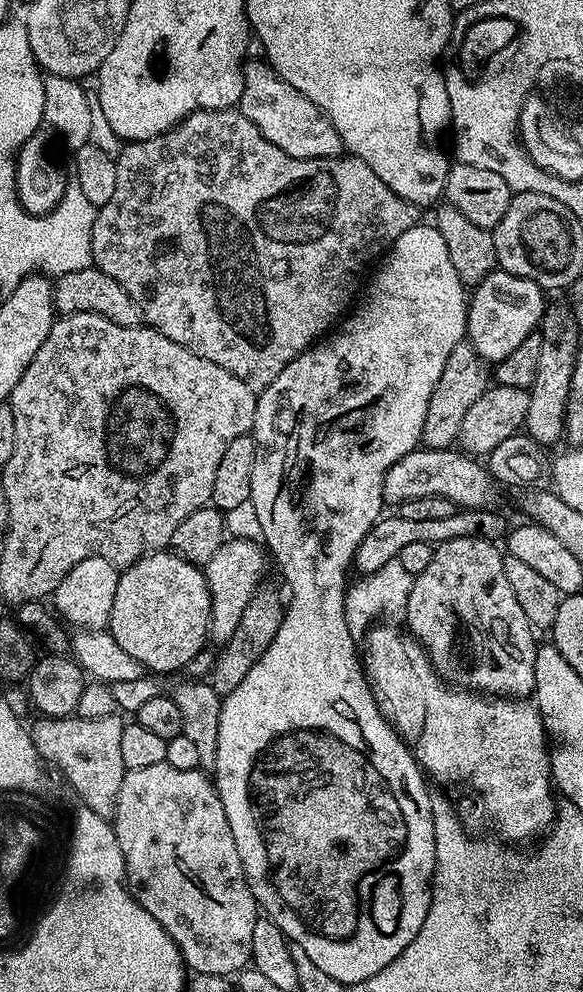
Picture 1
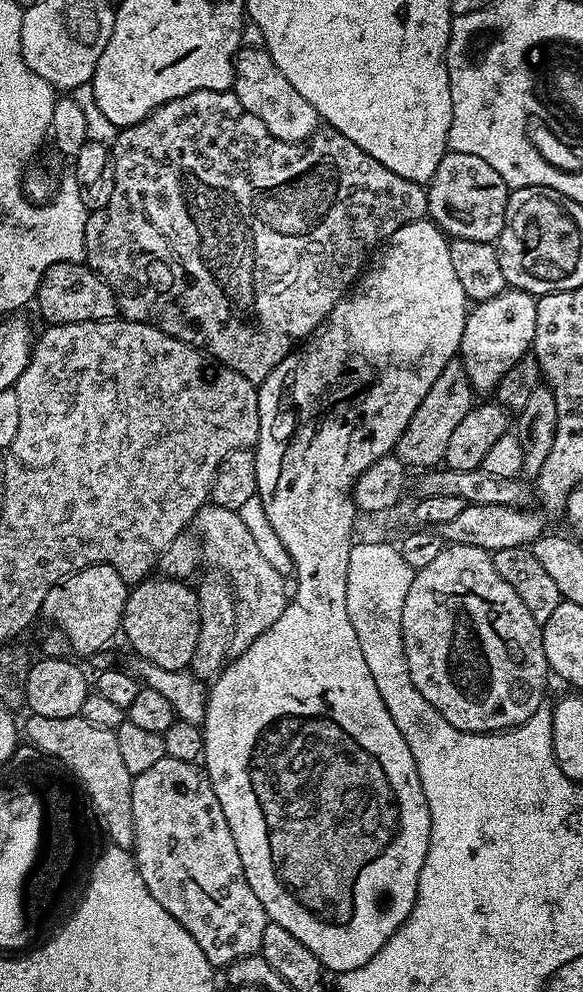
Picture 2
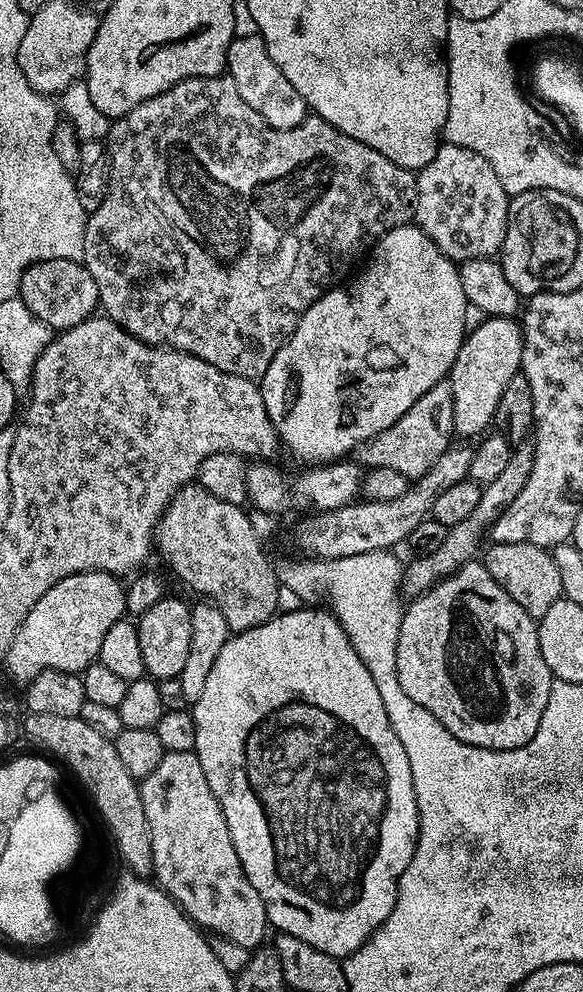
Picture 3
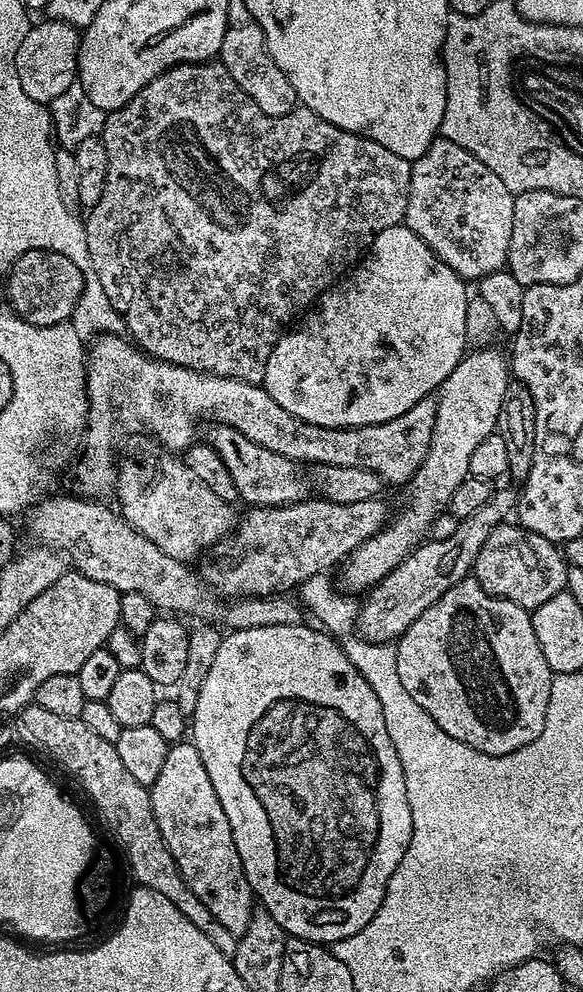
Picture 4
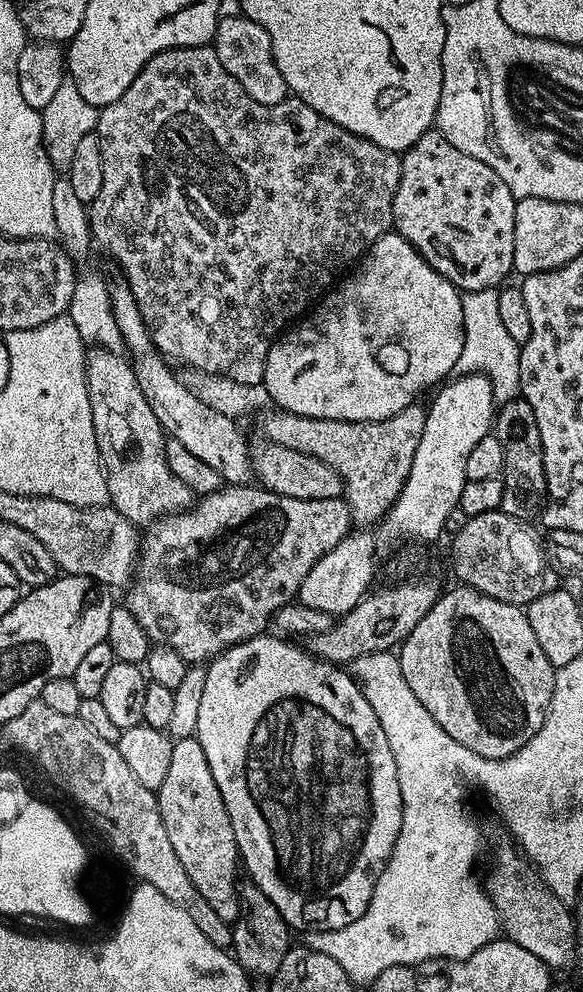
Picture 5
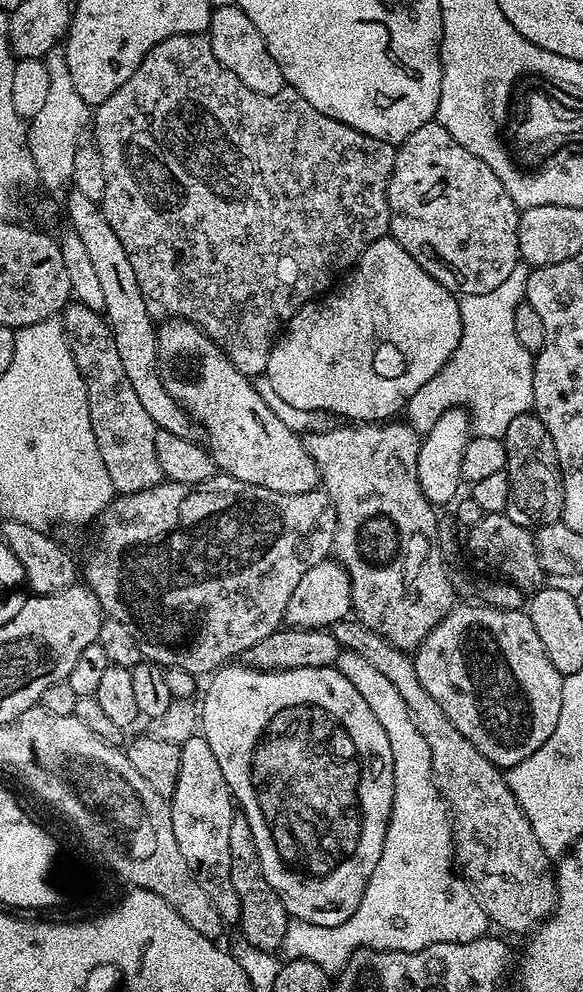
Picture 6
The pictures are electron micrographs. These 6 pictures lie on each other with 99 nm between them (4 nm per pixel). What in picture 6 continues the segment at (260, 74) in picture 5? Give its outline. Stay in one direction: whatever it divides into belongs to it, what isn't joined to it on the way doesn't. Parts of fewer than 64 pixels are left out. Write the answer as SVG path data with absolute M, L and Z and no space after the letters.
M234 2L221 8L213 7L206 35L214 50L214 58L218 58L218 62L230 70L242 86L250 86L254 94L278 94L278 90L286 86L282 70L278 70L278 62L270 58L270 50L266 50L266 42L262 34L258 34L258 26L254 26L254 22L250 22Z

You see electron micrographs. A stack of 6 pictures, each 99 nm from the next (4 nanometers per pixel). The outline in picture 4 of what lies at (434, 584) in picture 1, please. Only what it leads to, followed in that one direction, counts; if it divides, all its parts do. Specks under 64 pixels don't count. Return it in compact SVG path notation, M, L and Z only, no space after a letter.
M469 578L458 582L458 586L450 586L450 590L446 590L446 594L442 594L442 598L438 598L438 602L434 602L434 606L430 606L430 610L422 610L422 614L418 618L414 618L411 626L400 635L399 640L395 641L395 645L398 682L402 682L402 686L406 686L406 694L410 698L414 698L414 702L418 706L422 706L422 710L426 714L430 714L430 718L434 722L438 722L438 726L442 730L446 730L446 734L450 738L454 738L457 744L470 746L473 752L498 757L502 754L510 754L522 746L534 742L534 738L538 738L538 734L542 734L546 722L546 710L552 702L554 673L550 670L550 666L546 666L546 657L542 655L542 650L538 646L538 638L534 634L529 609L514 606L514 602L490 595L486 590L482 590L478 581Z

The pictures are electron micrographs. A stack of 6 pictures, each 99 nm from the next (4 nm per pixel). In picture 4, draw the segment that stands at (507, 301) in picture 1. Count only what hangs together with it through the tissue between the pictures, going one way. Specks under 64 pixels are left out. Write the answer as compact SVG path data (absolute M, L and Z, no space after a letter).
M480 346L472 351L464 355L454 370L450 370L438 389L438 414L434 418L434 434L430 434L430 450L406 485L408 497L396 520L395 516L389 519L378 534L362 542L362 546L354 549L339 565L339 583L349 593L364 594L375 588L390 570L394 570L394 566L424 543L434 518L447 509L454 490L468 479L470 454L474 454L482 438L496 431L498 410L502 410L502 397L506 395L506 386L510 382L510 360L496 346Z

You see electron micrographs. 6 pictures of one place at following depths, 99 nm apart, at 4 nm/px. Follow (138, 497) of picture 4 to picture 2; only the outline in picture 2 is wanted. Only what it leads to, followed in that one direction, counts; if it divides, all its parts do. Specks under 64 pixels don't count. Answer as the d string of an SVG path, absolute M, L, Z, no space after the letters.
M211 502L203 504L194 519L194 531L200 538L200 550L205 565L213 564L226 577L236 597L236 621L234 622L234 638L230 638L229 657L241 656L261 634L266 634L278 618L282 618L282 610L286 610L290 599L290 588L284 585L285 573L274 570L266 557L258 550L250 530L242 523L239 512L226 510L226 506L218 506Z

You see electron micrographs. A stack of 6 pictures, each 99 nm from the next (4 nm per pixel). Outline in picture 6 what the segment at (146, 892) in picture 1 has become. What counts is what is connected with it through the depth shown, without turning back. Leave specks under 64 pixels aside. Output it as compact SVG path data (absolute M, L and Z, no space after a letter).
M202 734L192 735L180 745L178 782L174 786L170 803L174 838L178 838L178 850L182 850L182 858L186 858L186 866L190 866L190 874L194 874L194 882L198 882L202 890L206 890L210 902L214 902L214 910L218 910L225 925L239 925L238 894L230 882L230 822L234 815L234 801L226 777L222 774L222 766L218 766L218 758L214 758L214 750L210 750L210 742L206 742Z

